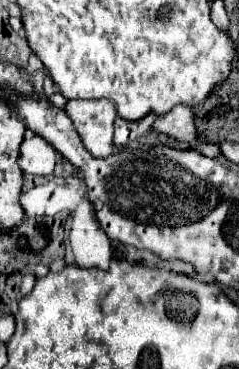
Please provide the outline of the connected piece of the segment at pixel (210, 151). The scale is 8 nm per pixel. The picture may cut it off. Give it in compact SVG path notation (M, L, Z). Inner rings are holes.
M194 140L191 143L191 146L195 150L199 150L202 154L205 154L206 156L209 156L210 158L215 158L221 154L221 151L216 144L204 144L200 143L199 141Z

